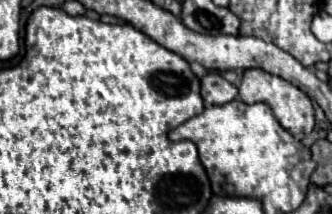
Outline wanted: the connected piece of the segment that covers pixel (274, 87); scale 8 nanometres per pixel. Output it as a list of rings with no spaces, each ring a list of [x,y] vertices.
[[[250,68],[250,70],[244,70],[238,90],[240,90],[240,100],[246,104],[256,104],[256,102],[268,104],[272,108],[272,114],[276,116],[276,120],[282,124],[284,130],[292,132],[292,136],[300,138],[300,136],[312,132],[312,128],[314,128],[312,100],[300,88],[292,86],[290,82],[286,82],[274,74],[268,74],[260,68]]]

